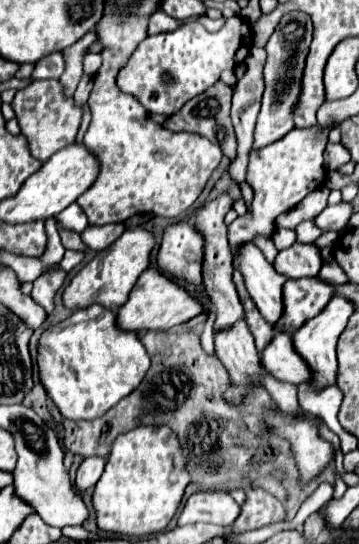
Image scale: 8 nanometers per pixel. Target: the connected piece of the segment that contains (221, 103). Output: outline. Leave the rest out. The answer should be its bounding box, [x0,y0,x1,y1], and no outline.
[164,82,236,158]

